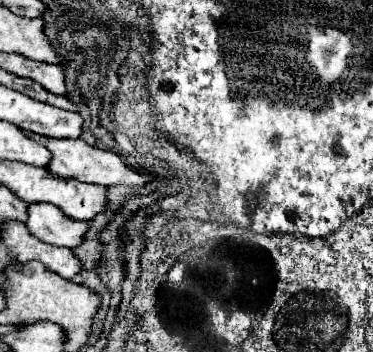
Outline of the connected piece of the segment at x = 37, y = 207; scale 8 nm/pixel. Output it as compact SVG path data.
M34 203L28 205L26 227L34 237L50 245L76 249L84 241L84 235L88 231L88 221L72 219L64 211L48 203Z

